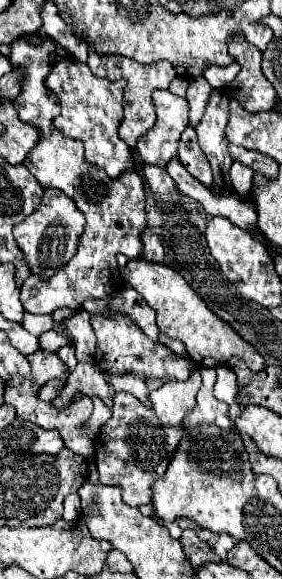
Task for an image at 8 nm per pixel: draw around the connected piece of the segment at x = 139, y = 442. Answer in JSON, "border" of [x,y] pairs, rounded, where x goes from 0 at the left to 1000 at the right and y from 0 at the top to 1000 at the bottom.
{"border":[[[415,677],[401,684],[401,718],[365,732],[337,756],[337,788],[351,832],[436,846],[436,864],[457,874],[507,874],[535,867],[535,836],[571,826],[621,784],[635,760],[677,736],[578,736],[557,729],[543,708],[521,708],[472,680]]]}

